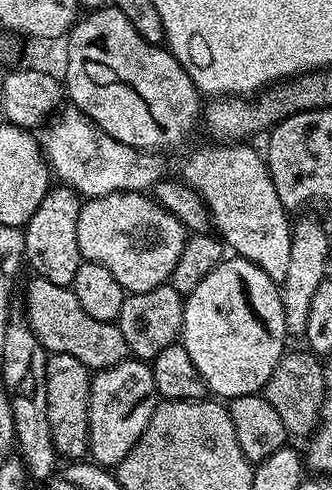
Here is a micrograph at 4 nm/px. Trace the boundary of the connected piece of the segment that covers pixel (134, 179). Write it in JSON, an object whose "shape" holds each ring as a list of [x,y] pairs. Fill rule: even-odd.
{"shape":[[[71,105],[65,106],[39,132],[38,138],[44,158],[48,160],[49,172],[55,178],[57,175],[60,178],[57,180],[63,186],[69,187],[84,199],[97,199],[119,191],[144,193],[166,175],[159,154],[122,145],[122,141],[110,137],[110,133],[106,133],[90,117]]]}

